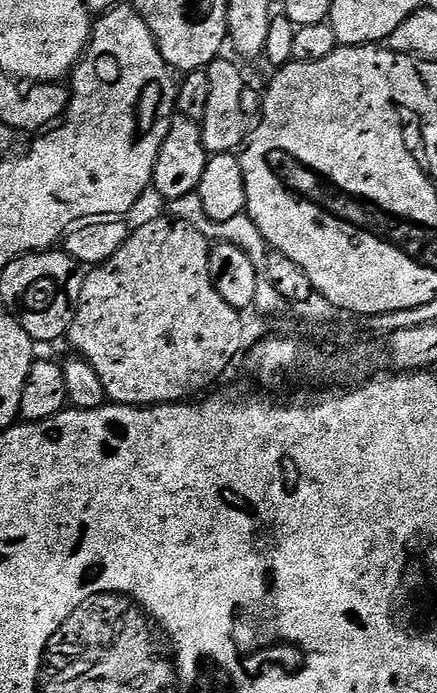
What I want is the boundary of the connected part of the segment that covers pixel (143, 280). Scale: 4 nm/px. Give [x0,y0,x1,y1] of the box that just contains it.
[66,218,246,406]

